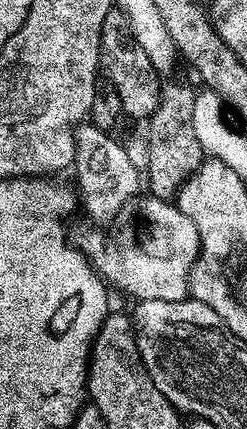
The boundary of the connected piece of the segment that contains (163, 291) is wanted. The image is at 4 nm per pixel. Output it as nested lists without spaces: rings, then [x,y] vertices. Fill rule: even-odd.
[[[152,195],[146,198],[145,217],[153,224],[153,237],[157,240],[154,249],[144,249],[133,237],[116,241],[105,233],[87,234],[79,241],[79,248],[106,286],[118,285],[137,301],[184,301],[189,297],[189,272],[201,250],[201,236],[195,231],[195,223],[172,200]]]

